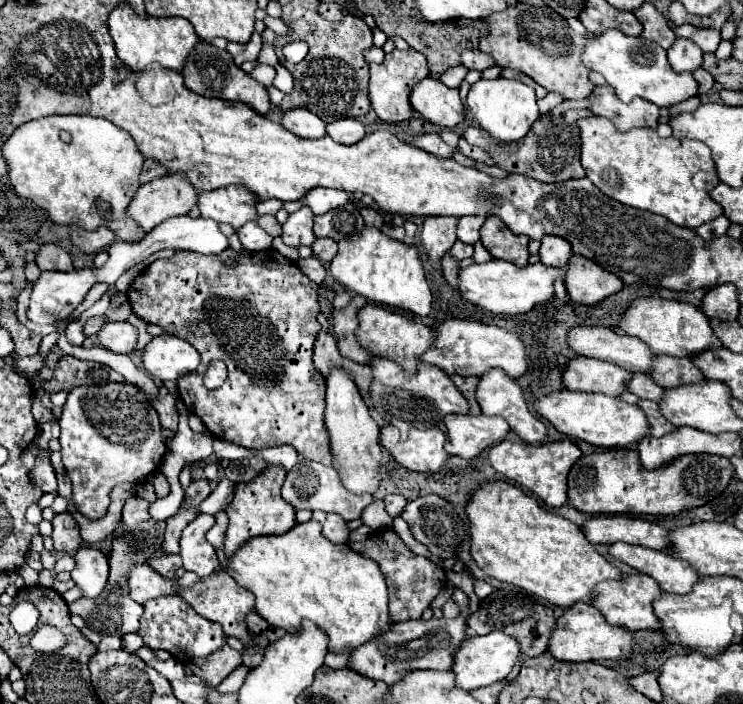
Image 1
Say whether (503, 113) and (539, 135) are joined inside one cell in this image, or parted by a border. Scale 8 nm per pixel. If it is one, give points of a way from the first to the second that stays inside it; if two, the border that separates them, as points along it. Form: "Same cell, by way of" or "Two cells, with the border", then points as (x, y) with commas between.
Two cells, with the border (507, 142), (521, 141), (530, 132), (532, 125), (538, 120), (538, 117), (540, 117), (541, 114)

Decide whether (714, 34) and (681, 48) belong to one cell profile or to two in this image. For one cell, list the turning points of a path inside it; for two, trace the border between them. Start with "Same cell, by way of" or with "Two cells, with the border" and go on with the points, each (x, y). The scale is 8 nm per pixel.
Two cells, with the border (677, 38), (691, 39), (692, 41), (694, 41), (696, 45), (698, 45), (698, 47), (703, 51), (703, 53)

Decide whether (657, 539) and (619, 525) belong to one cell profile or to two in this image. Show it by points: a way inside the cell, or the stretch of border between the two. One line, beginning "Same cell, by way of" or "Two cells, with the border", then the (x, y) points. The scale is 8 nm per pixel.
Same cell, by way of (648, 541)

